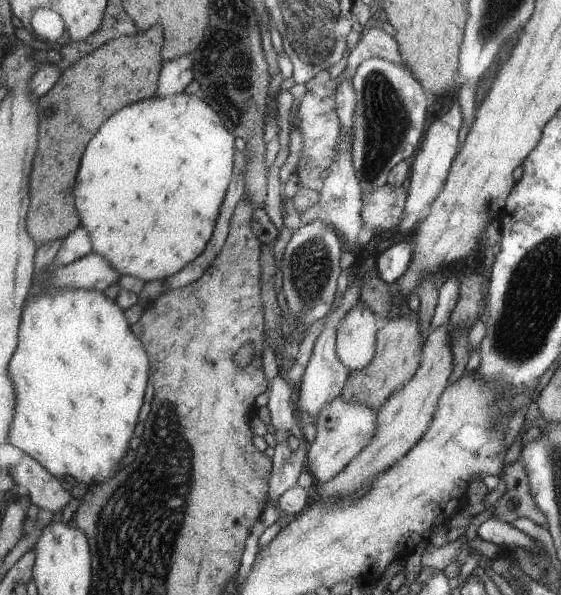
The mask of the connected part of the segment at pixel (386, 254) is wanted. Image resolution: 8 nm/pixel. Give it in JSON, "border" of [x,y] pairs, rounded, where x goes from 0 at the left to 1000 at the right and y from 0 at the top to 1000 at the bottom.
{"border":[[[711,405],[688,417],[670,432],[674,464],[690,479],[701,477],[713,462],[718,462],[734,422],[736,410],[729,405]]]}

